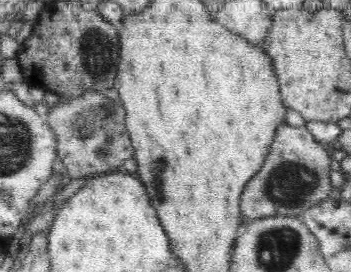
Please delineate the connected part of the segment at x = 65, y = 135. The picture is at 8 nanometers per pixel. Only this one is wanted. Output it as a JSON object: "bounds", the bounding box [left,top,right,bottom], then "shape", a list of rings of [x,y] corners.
{"bounds":[47,92,135,179],"shape":[[[86,92],[80,96],[71,97],[50,110],[47,123],[56,136],[57,156],[62,160],[66,179],[80,177],[88,179],[104,174],[104,172],[120,170],[120,166],[125,160],[135,156],[128,129],[124,126],[126,116],[124,106],[119,101],[110,100],[110,98],[106,98],[106,95],[98,92]]]}

